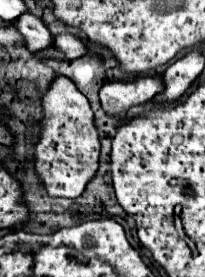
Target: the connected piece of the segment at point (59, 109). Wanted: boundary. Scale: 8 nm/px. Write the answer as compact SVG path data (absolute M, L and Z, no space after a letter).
M56 74L42 94L40 138L34 144L34 172L50 198L78 198L88 180L98 170L100 136L94 126L94 114L88 98L78 86L62 74Z

